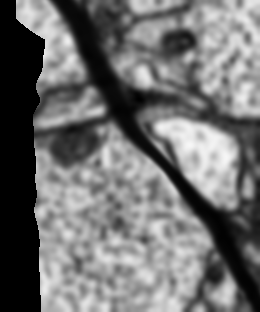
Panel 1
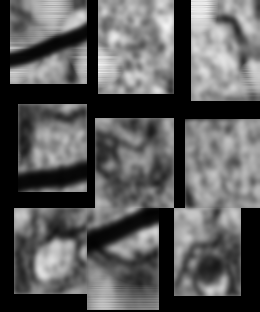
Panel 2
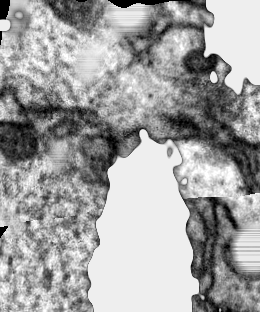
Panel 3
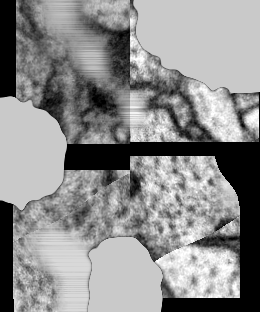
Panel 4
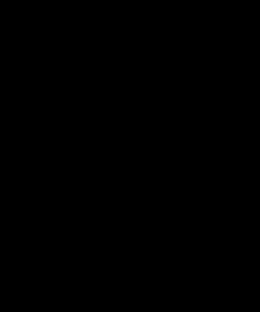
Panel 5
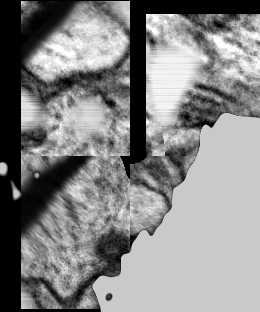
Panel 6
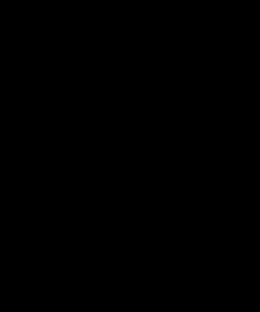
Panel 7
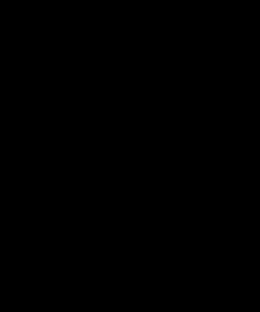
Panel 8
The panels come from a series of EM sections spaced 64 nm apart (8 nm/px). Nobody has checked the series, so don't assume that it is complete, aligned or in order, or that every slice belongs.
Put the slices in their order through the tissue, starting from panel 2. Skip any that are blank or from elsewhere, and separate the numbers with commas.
2, 6, 4, 1, 3

